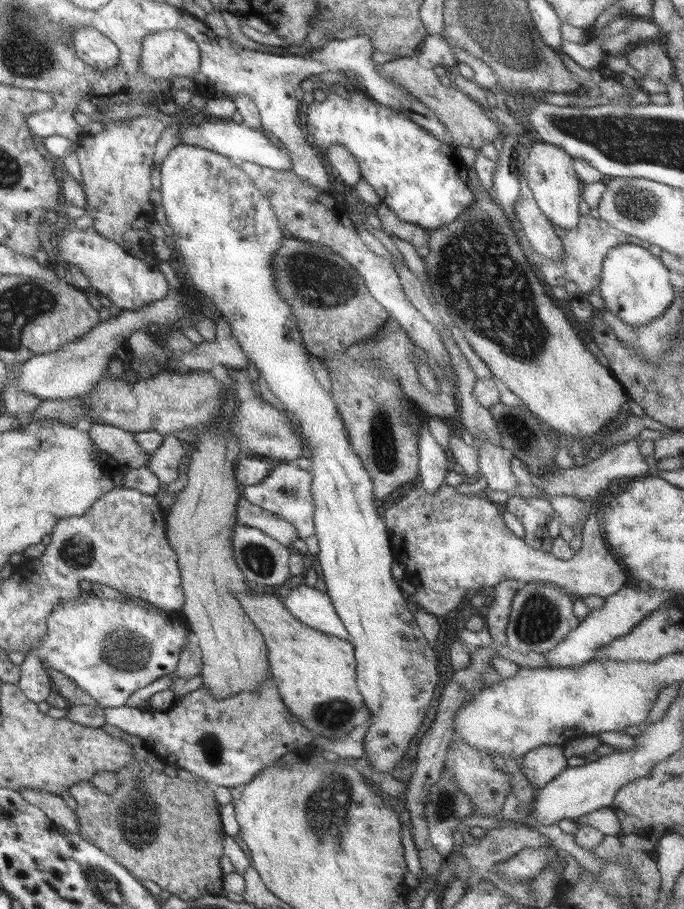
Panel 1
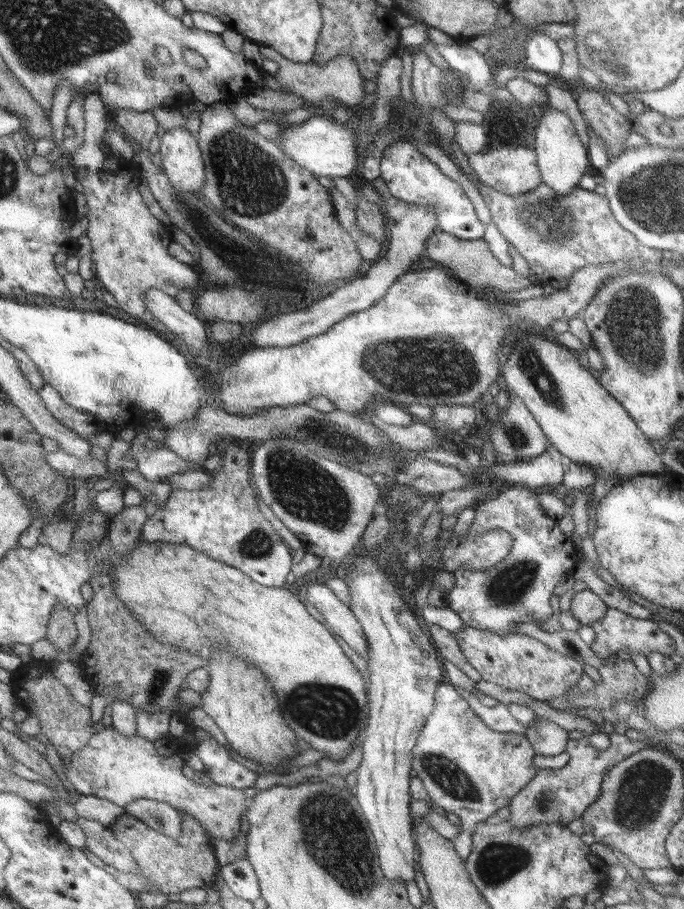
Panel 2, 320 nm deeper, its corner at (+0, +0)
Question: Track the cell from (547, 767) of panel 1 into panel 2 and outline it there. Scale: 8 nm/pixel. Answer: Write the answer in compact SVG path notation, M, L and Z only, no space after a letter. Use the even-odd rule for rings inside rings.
M538 717L533 725L527 726L526 734L536 753L544 756L562 754L570 740L568 731L564 730L564 727L543 717Z

